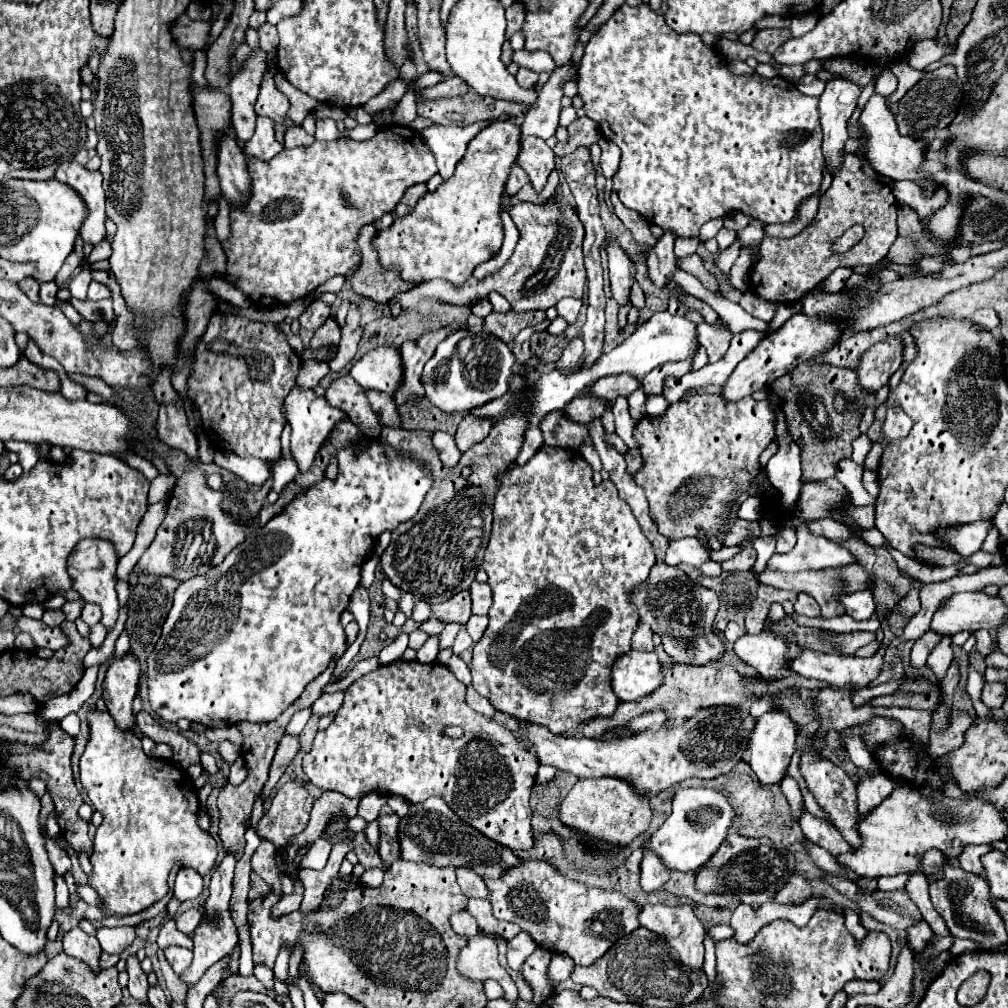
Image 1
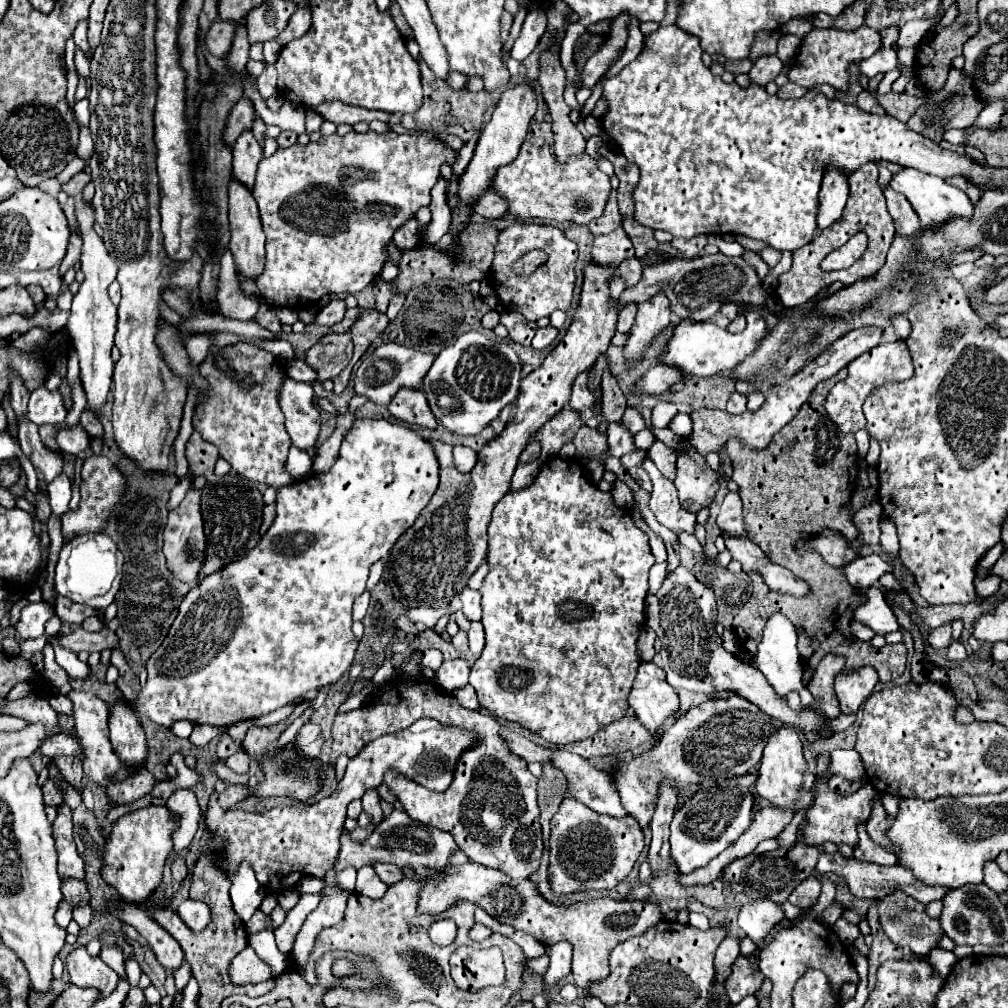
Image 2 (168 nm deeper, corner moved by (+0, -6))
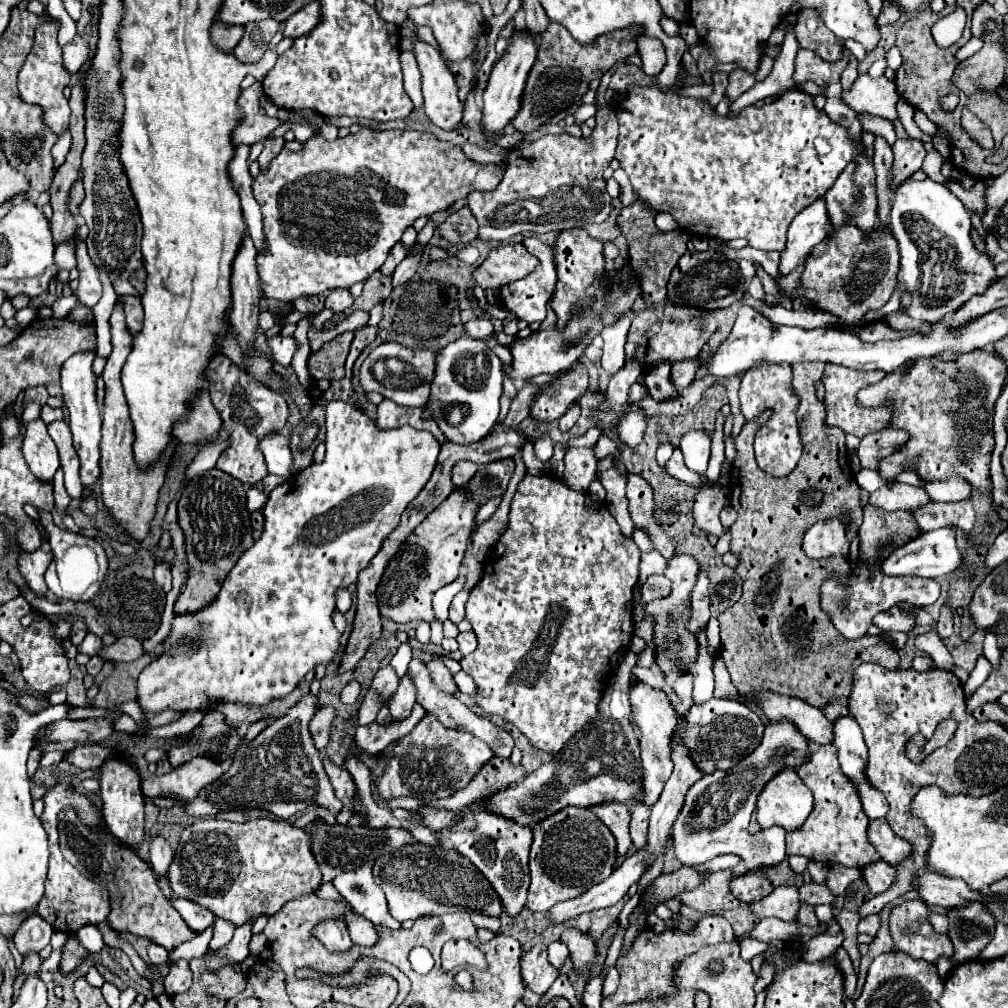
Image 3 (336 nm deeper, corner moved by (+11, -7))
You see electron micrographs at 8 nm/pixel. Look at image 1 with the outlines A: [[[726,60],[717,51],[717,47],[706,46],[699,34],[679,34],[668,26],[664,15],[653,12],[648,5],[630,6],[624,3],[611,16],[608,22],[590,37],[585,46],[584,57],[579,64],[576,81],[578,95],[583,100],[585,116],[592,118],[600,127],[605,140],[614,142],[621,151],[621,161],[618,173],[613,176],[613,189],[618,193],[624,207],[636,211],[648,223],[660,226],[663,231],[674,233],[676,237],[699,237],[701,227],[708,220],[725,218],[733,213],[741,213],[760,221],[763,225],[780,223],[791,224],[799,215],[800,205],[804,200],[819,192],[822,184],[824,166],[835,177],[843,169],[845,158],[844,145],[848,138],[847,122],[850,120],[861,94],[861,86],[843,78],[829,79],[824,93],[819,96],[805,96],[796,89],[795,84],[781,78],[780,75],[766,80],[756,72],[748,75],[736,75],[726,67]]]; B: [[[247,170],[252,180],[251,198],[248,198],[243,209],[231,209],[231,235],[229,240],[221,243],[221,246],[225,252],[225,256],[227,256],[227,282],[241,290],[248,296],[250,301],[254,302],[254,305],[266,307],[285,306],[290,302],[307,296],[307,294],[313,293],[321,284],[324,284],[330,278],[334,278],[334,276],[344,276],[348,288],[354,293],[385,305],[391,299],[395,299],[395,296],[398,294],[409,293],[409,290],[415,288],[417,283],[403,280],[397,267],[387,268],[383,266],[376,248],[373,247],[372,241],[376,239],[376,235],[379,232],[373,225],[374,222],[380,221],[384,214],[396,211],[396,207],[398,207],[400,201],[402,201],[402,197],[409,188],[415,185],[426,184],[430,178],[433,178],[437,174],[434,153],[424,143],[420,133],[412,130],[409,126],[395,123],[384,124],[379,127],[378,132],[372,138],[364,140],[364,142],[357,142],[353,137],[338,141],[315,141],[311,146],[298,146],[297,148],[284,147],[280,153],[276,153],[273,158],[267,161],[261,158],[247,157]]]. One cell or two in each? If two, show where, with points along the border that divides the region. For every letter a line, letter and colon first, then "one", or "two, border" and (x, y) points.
A: two, border (819, 97), (819, 122), (822, 132), (820, 153), (823, 156), (825, 165)
B: two, border (372, 225), (366, 225), (358, 234), (356, 241), (360, 249), (360, 263), (347, 281)

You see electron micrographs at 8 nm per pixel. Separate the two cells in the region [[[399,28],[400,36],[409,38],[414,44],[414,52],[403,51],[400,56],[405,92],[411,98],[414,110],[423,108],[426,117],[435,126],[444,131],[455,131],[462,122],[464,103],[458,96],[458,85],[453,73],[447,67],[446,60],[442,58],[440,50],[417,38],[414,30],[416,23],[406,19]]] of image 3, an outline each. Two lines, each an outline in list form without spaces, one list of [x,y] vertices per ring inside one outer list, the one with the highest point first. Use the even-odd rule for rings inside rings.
[[[406,19],[400,25],[400,36],[407,37],[414,44],[415,60],[419,66],[420,75],[422,77],[422,94],[424,98],[424,113],[431,123],[440,127],[444,131],[455,131],[462,122],[463,105],[464,103],[458,96],[458,85],[455,82],[455,77],[449,67],[447,67],[446,60],[442,58],[440,50],[435,49],[432,45],[428,45],[417,38],[416,23],[410,19]]]
[[[403,51],[400,56],[400,63],[404,79],[404,88],[414,106],[414,110],[424,107],[422,94],[422,77],[419,66],[412,51]]]

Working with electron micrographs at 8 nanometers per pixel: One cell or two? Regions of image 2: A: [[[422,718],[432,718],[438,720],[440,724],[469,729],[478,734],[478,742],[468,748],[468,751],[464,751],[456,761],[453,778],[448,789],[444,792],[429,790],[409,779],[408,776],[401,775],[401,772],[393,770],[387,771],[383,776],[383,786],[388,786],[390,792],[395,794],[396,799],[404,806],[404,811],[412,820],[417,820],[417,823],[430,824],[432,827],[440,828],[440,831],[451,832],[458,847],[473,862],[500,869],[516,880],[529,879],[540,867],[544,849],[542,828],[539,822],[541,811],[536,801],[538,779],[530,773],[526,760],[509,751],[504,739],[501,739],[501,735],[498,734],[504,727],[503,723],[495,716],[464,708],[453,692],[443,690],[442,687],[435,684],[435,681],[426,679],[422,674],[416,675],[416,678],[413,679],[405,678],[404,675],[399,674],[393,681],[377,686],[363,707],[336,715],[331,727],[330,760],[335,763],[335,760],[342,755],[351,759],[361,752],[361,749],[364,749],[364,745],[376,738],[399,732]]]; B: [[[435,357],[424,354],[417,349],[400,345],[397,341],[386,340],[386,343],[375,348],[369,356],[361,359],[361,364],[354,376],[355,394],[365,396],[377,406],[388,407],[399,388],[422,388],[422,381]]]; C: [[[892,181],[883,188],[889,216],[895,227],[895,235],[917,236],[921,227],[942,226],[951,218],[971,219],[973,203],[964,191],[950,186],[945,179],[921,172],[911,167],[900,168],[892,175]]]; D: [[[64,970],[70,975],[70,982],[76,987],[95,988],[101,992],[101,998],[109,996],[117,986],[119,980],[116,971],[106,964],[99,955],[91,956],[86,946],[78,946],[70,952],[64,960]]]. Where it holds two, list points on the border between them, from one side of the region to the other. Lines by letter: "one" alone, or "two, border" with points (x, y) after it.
A: one
B: one
C: two, border (888, 185), (904, 196), (922, 225)
D: one

